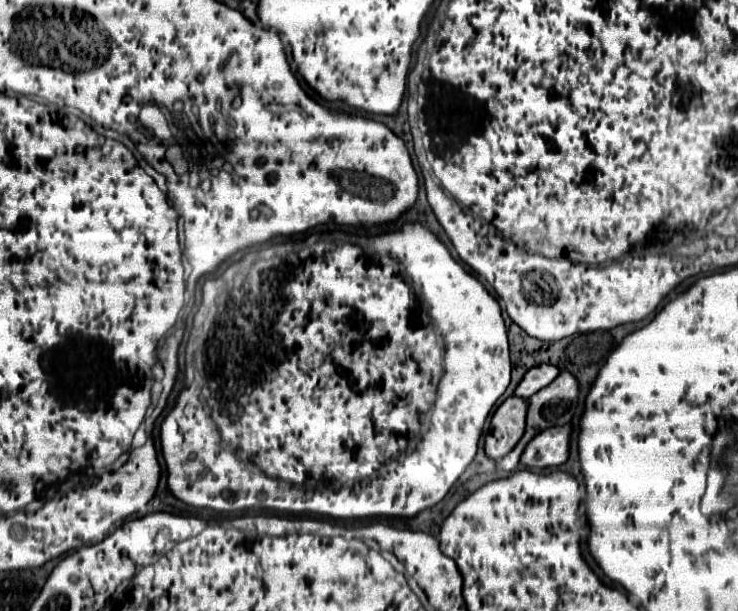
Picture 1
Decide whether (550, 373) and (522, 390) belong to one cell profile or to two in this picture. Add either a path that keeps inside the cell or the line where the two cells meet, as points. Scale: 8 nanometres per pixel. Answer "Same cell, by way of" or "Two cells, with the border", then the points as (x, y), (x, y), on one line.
Same cell, by way of (536, 384)

